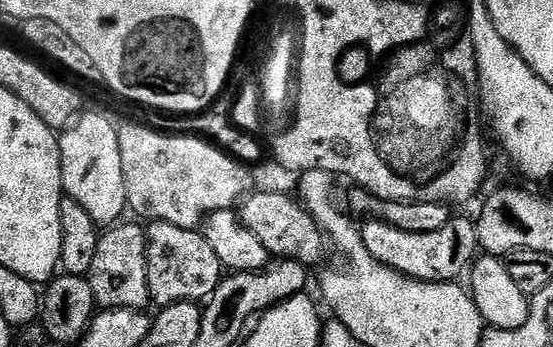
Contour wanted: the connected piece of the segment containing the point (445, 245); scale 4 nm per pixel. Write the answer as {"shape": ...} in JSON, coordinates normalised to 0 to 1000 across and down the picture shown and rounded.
{"shape":[[[816,625],[787,666],[732,666],[684,631],[653,646],[655,692],[665,729],[673,729],[682,758],[693,758],[696,769],[722,781],[741,804],[761,804],[765,816],[812,816],[826,807],[826,793],[859,755],[868,723],[864,660],[855,628]]]}

